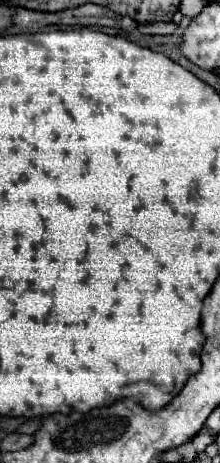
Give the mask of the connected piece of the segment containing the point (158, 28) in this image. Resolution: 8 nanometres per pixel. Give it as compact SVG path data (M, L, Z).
M145 23L145 25L139 25L137 29L141 33L147 33L147 35L171 35L177 31L177 23Z

